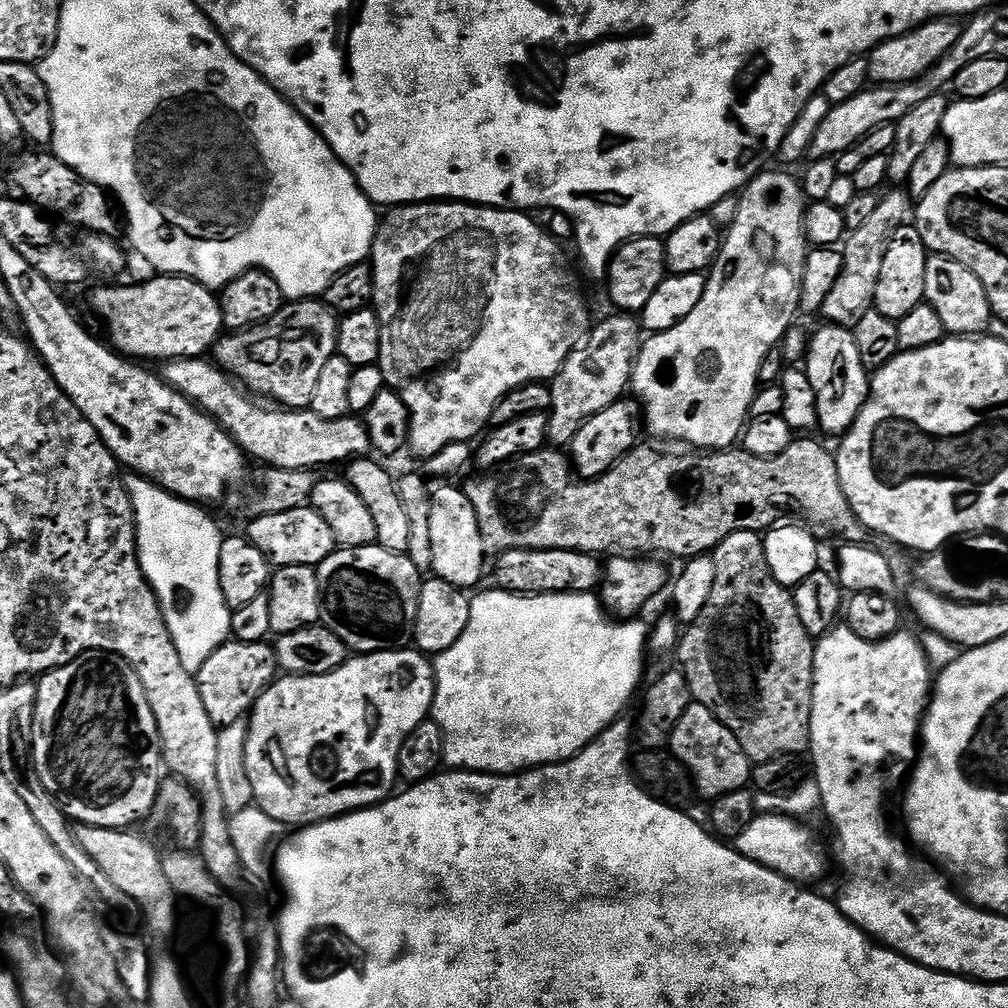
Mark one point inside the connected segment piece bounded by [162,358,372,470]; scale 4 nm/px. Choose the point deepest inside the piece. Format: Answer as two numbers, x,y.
292,439

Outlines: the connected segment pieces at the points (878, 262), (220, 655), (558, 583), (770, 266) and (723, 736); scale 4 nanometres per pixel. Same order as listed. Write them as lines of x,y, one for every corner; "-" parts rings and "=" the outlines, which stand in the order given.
888,191
880,196
878,210
870,214
870,219
863,226
858,226
858,230
848,232
843,241
842,274
838,274
838,282
834,282
834,287
826,302
822,302
819,313
829,324
851,330
864,315
873,311
878,290
878,274
882,274
882,258
886,258
886,246
894,233
909,223
914,212
914,201
907,191
=
234,638
214,650
214,654
206,658
206,666
195,673
198,694
202,694
206,714
210,714
210,722
214,722
217,729
245,719
258,697
271,686
277,676
276,649
271,643
238,642
=
515,548
501,552
496,560
495,587
515,596
549,596
552,592
595,593
602,584
602,564
595,555
574,550
=
761,171
749,184
739,193
740,205
738,206
738,218
734,218
732,224
727,225
726,235
720,245
720,252
712,263
707,273
705,292
701,301
694,306
692,313
678,322
672,329
649,335
640,345
640,352
636,355
636,362
632,365
631,391
635,399
642,405
642,420
648,423
648,428
656,436
665,436
668,440
681,440
684,444
693,444
696,450
727,450
741,439
742,433
749,423
752,403
758,391
760,379
758,370
762,370
762,358
770,354
783,341
789,328
793,327
795,316
800,312
800,291
802,290
802,274
804,263
810,251
810,245
804,235
804,210
806,197
801,181
784,172
=
693,702
686,714
682,714
678,726
674,726
670,751
686,766
697,793
701,797
704,795
705,801
711,802
719,796
749,787
754,767
752,761
746,758
742,746
738,746
738,738
734,738
732,731
706,710
706,706

